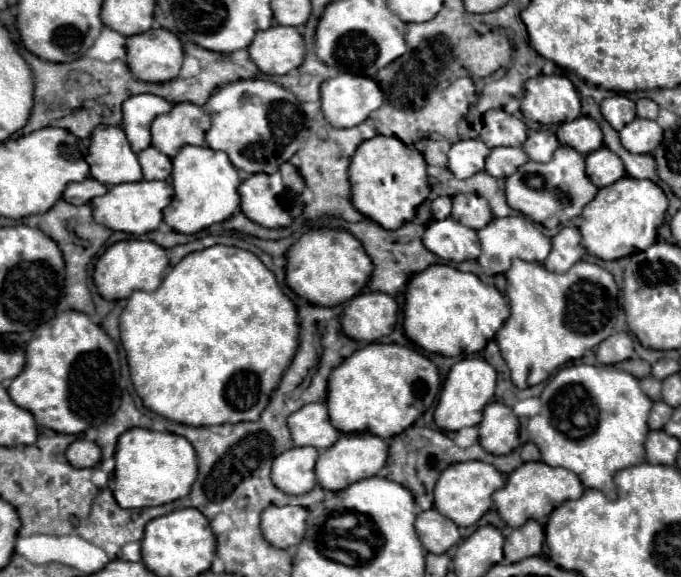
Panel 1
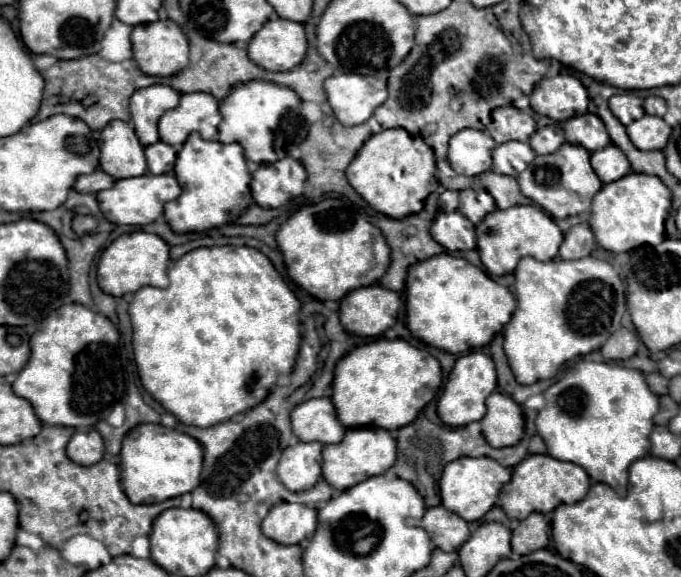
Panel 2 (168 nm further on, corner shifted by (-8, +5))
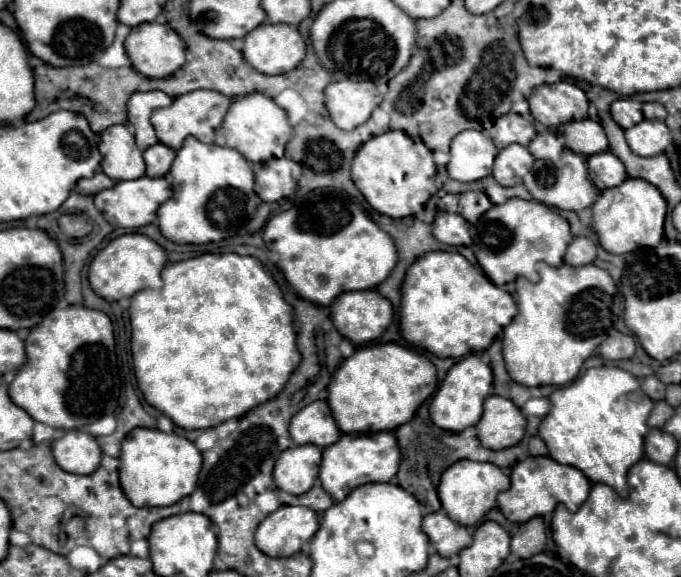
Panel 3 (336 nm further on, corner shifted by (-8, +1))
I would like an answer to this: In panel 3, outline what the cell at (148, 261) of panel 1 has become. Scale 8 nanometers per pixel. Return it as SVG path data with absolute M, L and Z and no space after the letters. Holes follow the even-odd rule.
M128 233L112 239L90 263L88 281L96 295L106 301L118 301L122 297L132 297L142 289L160 289L160 271L166 265L166 251L146 235Z

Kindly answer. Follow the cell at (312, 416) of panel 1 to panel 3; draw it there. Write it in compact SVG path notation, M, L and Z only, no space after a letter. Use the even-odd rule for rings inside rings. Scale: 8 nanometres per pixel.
M314 401L300 409L290 421L290 437L296 445L312 443L318 447L328 447L338 441L340 431L334 425L334 417L326 401ZM294 427L294 437L292 437Z

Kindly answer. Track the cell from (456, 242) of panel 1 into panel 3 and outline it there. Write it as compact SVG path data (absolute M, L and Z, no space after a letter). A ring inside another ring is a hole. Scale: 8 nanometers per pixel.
M440 211L432 223L432 233L444 245L452 245L452 247L462 247L462 245L470 247L472 245L470 223L464 217L460 217L458 213Z

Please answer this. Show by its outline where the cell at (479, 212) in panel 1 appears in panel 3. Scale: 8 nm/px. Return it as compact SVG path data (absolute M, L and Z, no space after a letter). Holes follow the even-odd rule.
M468 191L460 195L460 207L458 213L462 217L466 217L466 221L470 221L472 225L478 221L478 217L482 217L482 213L486 213L492 207L490 199L480 193L480 191Z

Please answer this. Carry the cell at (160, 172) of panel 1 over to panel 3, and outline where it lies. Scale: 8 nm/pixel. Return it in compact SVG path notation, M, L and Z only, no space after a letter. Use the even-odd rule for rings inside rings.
M162 143L152 145L150 149L144 151L146 175L148 177L164 177L164 175L168 175L174 157L176 157L176 151L174 149L170 149L170 147L162 145Z

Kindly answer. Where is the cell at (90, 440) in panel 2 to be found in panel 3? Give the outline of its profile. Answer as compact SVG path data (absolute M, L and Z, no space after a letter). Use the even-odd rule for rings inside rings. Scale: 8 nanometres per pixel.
M68 431L62 439L52 443L56 463L68 473L88 475L98 469L102 459L102 449L96 439L86 431Z

